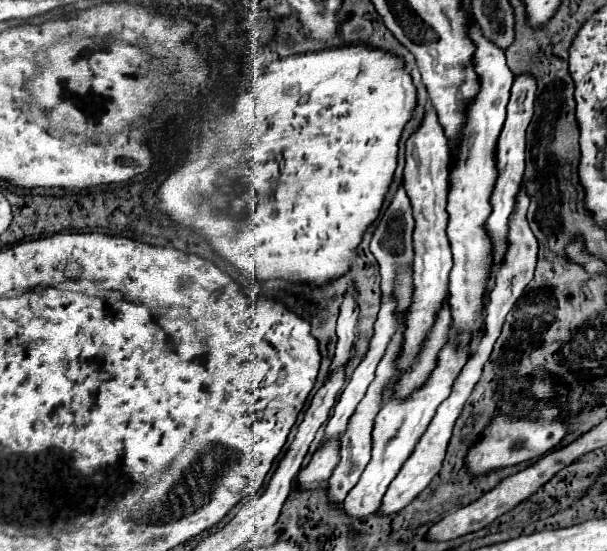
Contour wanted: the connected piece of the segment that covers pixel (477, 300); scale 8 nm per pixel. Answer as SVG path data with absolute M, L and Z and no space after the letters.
M476 24L470 26L470 38L478 44L474 54L474 68L480 78L480 94L468 106L468 126L464 128L464 138L460 140L454 156L452 184L448 192L448 242L454 256L454 266L450 272L450 310L454 340L458 346L468 346L484 336L484 306L490 290L490 268L492 268L492 238L486 230L486 222L492 214L490 196L498 178L496 170L496 144L500 130L506 120L506 104L510 98L510 86L514 74L506 66L504 52L492 42L488 42Z

